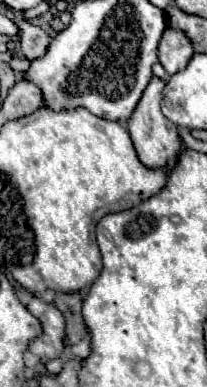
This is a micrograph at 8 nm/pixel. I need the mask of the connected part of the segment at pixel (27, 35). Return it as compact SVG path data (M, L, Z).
M27 20L19 22L19 36L21 36L21 40L19 40L21 54L27 56L29 60L41 58L47 52L47 46L51 42L51 36L43 28L33 26Z

